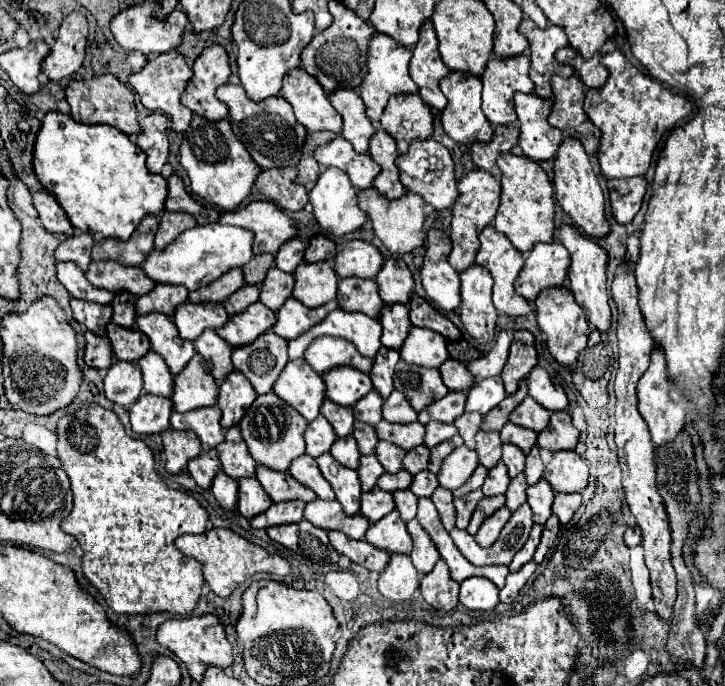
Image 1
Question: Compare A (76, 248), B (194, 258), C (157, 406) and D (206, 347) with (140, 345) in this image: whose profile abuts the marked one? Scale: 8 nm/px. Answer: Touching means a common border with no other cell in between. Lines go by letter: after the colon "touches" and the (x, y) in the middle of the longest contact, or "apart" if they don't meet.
A: apart
B: apart
C: apart
D: apart

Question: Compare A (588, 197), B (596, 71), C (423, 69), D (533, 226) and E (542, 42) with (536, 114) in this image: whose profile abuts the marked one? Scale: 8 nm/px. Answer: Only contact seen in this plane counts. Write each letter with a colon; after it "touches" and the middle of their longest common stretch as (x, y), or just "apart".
A: touches (558, 147)
B: apart
C: apart
D: touches (531, 159)
E: touches (541, 97)

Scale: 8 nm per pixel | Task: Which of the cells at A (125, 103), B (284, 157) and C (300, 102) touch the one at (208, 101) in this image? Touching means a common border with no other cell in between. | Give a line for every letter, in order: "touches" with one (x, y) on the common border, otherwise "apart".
A: apart
B: touches (220, 99)
C: apart

